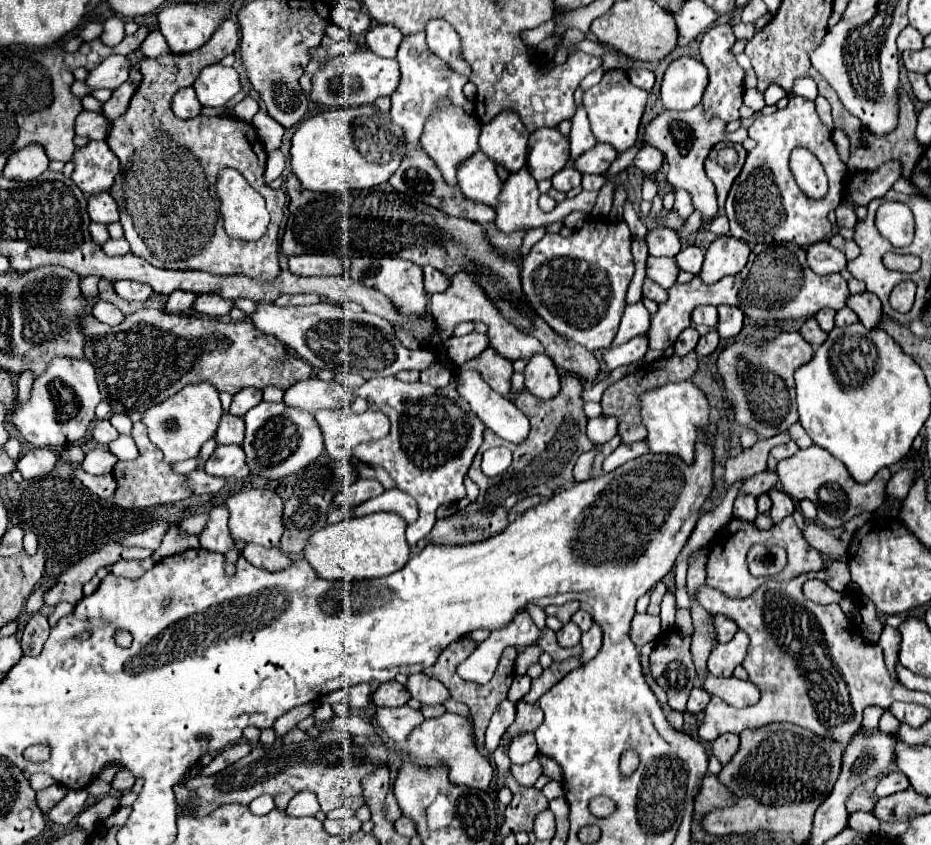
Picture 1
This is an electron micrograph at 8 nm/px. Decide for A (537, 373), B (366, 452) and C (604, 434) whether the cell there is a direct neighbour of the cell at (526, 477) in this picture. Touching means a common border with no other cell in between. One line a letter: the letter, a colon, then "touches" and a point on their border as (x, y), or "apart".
A: touches (548, 398)
B: touches (481, 443)
C: touches (586, 433)

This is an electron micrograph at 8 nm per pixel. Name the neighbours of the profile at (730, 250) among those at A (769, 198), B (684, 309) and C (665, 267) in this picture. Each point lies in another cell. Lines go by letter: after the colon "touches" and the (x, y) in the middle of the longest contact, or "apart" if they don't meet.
A: touches (740, 239)
B: touches (727, 275)
C: apart

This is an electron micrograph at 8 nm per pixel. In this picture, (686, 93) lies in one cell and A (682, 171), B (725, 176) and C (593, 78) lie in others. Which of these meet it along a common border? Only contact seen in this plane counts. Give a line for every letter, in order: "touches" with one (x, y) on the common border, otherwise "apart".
A: touches (683, 110)
B: apart
C: apart

